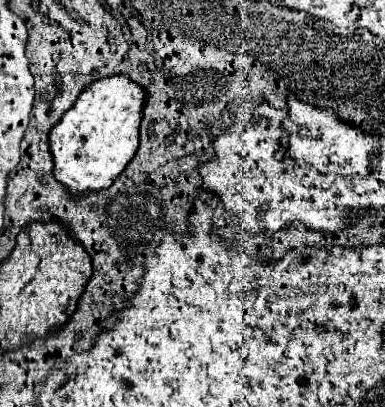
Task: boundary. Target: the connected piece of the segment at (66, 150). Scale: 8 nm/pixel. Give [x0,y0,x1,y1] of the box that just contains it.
[48,75,144,197]

